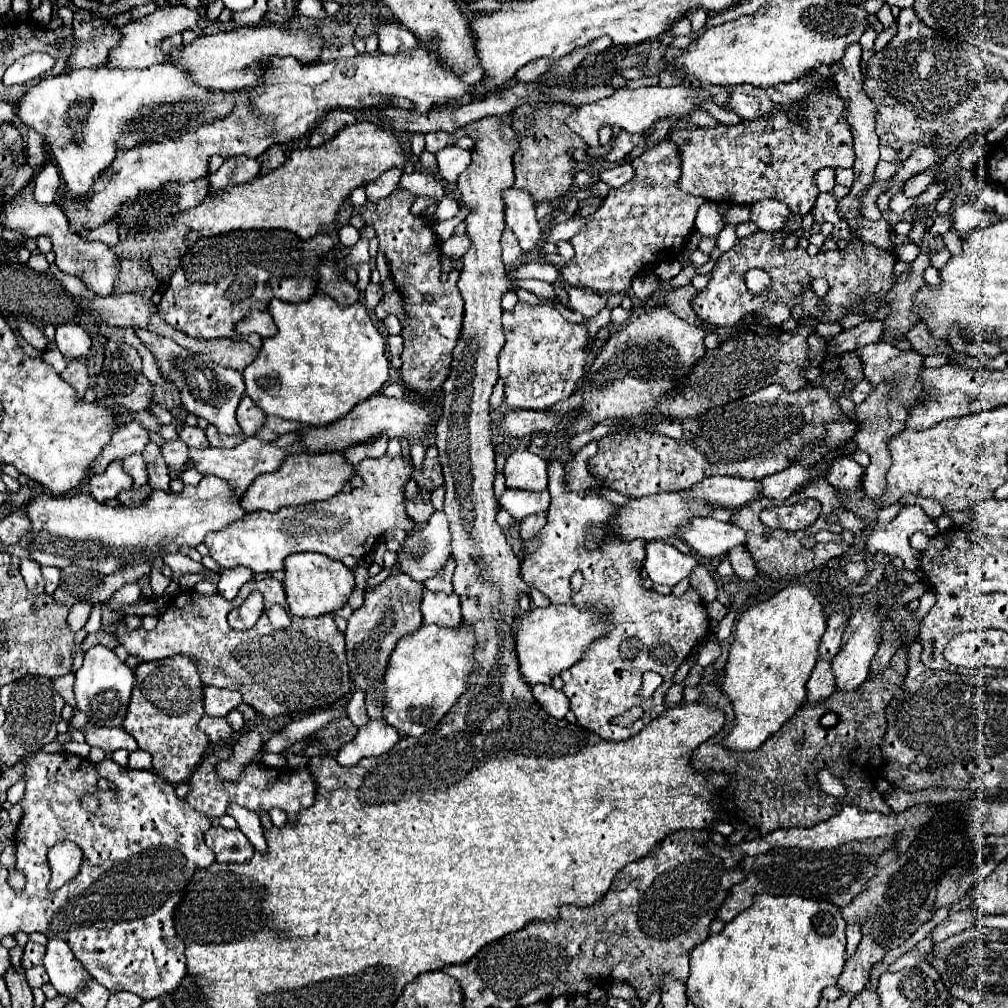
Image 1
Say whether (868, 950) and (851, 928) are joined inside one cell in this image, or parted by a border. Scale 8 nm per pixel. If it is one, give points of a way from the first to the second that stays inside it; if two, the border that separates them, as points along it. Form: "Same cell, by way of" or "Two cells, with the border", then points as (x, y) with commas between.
Two cells, with the border (846, 961), (852, 958), (852, 956), (856, 953), (856, 950), (862, 940), (862, 925)

